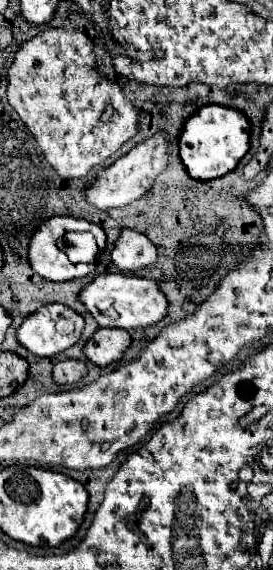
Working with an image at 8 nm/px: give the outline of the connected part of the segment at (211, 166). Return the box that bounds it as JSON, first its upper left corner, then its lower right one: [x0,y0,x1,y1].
[179,106,251,180]

